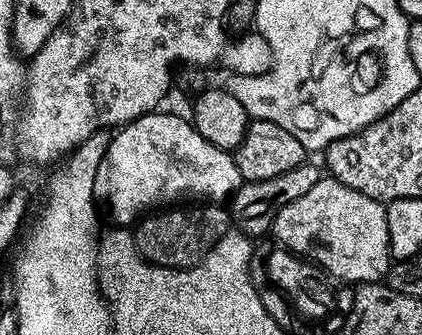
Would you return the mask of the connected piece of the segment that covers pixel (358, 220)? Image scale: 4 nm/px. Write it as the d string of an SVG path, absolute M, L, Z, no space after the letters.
M322 176L311 192L299 196L295 204L287 204L277 214L271 234L284 249L312 260L336 281L379 282L391 265L385 206L332 176Z

